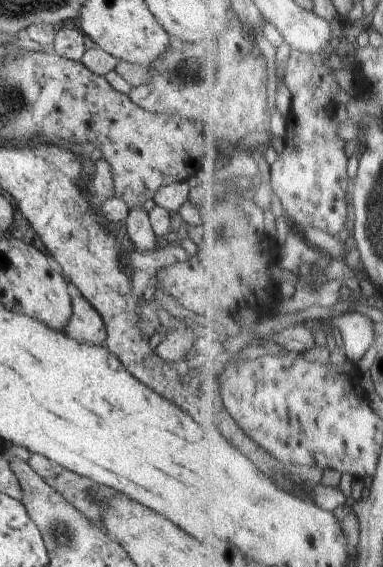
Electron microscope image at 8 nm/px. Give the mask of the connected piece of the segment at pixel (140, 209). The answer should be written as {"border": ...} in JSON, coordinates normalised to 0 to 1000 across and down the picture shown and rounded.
{"border":[[[355,363],[337,372],[329,388],[334,413],[350,427],[355,441],[397,444],[413,439],[426,427],[413,420],[392,392],[389,372],[376,363]]]}

